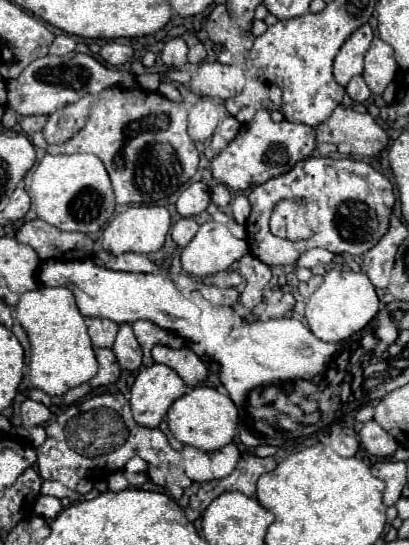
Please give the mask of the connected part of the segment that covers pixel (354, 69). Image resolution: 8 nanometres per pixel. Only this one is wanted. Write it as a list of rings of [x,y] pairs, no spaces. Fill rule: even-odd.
[[[365,23],[357,31],[353,31],[351,37],[343,43],[333,65],[333,75],[339,85],[347,85],[351,77],[363,73],[363,55],[369,49],[371,41],[373,41],[373,29],[369,23]]]

